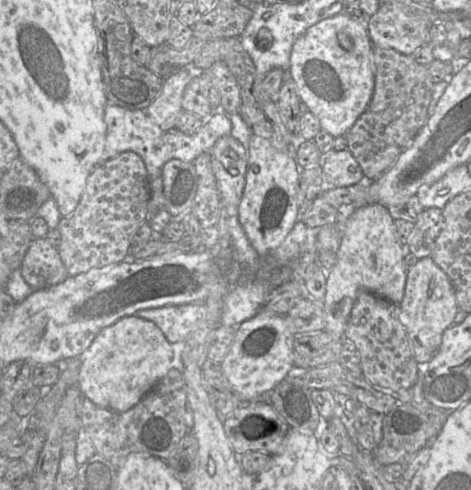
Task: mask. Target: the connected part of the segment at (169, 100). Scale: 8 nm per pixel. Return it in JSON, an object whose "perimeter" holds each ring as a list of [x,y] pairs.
{"perimeter":[[[180,69],[165,78],[158,97],[146,108],[150,120],[163,131],[176,127],[179,115],[183,111],[182,98],[186,86],[195,75],[195,69]]]}

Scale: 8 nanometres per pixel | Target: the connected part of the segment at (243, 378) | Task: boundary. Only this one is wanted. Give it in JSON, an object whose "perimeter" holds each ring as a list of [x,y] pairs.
{"perimeter":[[[259,312],[237,326],[233,343],[221,362],[235,393],[247,401],[262,401],[294,369],[293,340],[284,316]]]}

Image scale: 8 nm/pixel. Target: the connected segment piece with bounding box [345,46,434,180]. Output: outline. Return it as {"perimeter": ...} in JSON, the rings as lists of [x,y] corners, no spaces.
{"perimeter":[[[373,46],[372,61],[375,74],[372,99],[345,135],[347,149],[369,180],[375,180],[386,172],[424,126],[434,85],[427,66],[418,63],[411,55]]]}

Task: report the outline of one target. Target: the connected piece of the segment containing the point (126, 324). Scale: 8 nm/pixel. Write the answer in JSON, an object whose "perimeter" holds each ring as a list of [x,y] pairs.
{"perimeter":[[[131,315],[102,329],[80,356],[77,386],[81,392],[80,396],[87,397],[95,405],[116,412],[126,412],[134,407],[170,368],[176,368],[183,374],[181,346],[173,346],[152,321]]]}

